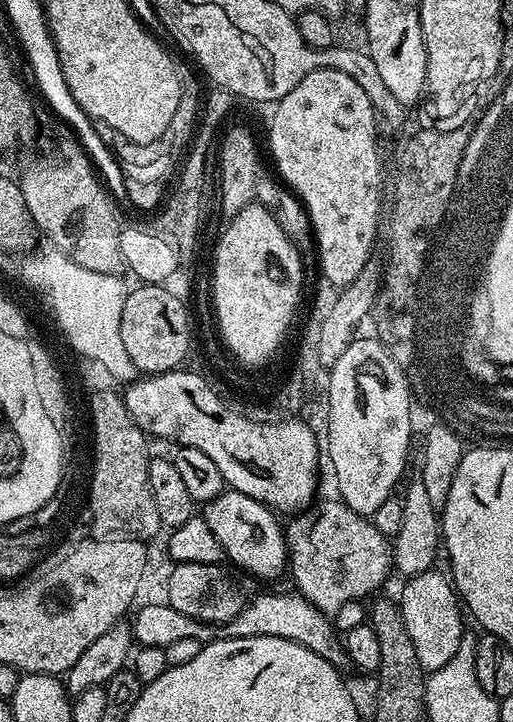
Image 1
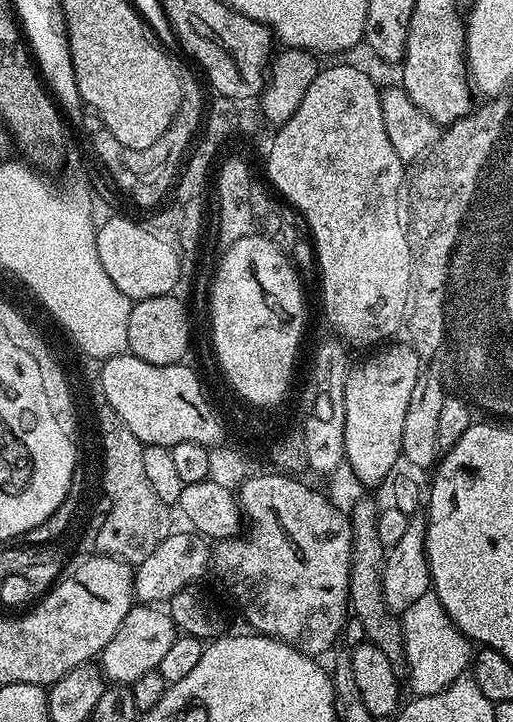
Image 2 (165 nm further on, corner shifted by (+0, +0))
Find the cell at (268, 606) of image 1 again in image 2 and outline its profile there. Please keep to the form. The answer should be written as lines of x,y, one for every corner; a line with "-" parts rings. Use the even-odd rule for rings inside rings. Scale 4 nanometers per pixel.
137,603
126,614
126,618
122,618
118,634
110,638
110,642
100,653
99,667
113,685
130,686
135,680
142,678
142,674
159,669
166,650
174,646
177,635
176,624
163,607

